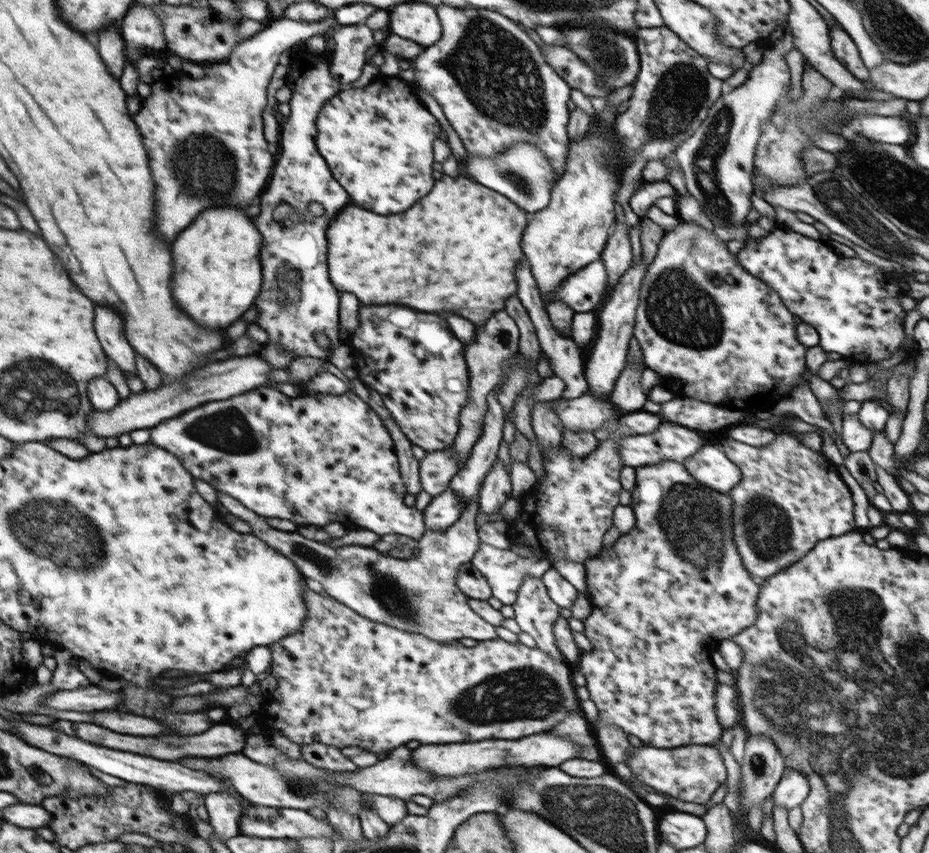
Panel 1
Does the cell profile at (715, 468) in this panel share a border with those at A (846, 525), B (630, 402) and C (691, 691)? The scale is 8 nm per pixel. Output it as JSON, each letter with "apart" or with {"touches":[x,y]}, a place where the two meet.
{"A":{"touches":[735,465]},"B":"apart","C":{"touches":[700,482]}}

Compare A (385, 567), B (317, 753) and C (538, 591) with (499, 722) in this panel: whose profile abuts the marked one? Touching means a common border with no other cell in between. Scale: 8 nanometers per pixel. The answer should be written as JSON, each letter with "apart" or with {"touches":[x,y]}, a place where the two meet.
{"A":{"touches":[388,624]},"B":{"touches":[321,743]},"C":{"touches":[549,656]}}

